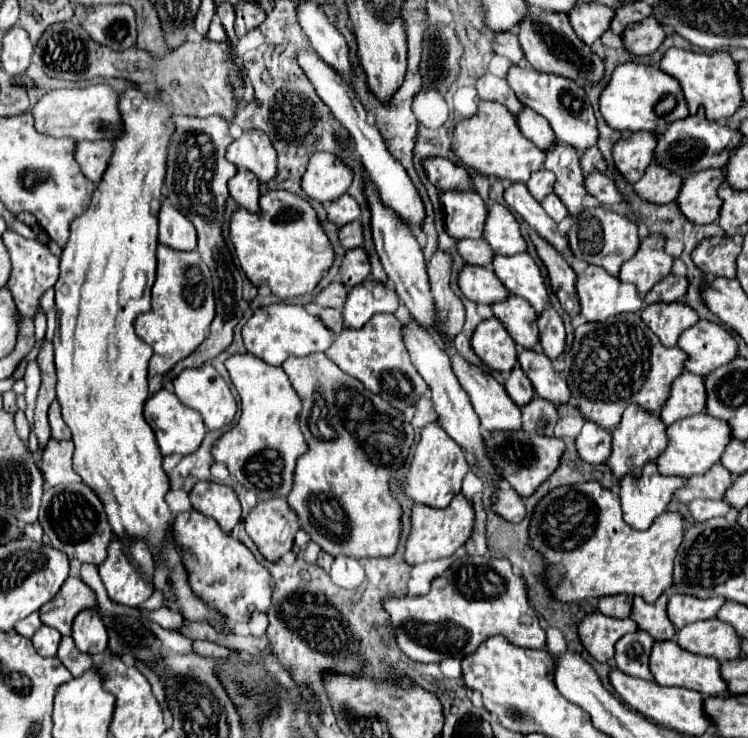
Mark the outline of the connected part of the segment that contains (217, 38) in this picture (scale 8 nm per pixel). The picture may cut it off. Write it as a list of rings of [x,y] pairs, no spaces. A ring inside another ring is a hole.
[[[218,14],[214,16],[214,20],[206,32],[206,40],[212,40],[212,42],[224,42],[226,40],[226,32],[224,32],[224,26],[222,26]]]

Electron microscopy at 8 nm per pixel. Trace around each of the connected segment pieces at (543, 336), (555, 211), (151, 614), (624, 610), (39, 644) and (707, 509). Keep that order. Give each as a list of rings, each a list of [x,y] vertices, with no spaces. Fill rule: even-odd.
[[[548,308],[546,312],[538,314],[538,330],[540,330],[540,344],[544,354],[550,360],[556,360],[562,354],[566,340],[564,322],[560,314],[554,308]]]
[[[548,194],[544,200],[542,200],[542,208],[546,210],[546,214],[556,220],[556,222],[562,222],[566,216],[568,216],[568,210],[566,206],[562,204],[562,200],[556,196],[556,194]]]
[[[162,607],[155,611],[139,611],[144,618],[148,618],[148,620],[157,623],[162,628],[166,628],[173,632],[176,632],[185,620],[178,612],[174,612],[166,607]]]
[[[616,594],[616,596],[604,596],[598,600],[598,610],[606,616],[614,618],[626,618],[632,610],[632,596],[630,594]]]
[[[42,626],[34,636],[32,636],[32,644],[36,648],[36,652],[40,656],[56,656],[58,644],[60,644],[60,632],[48,626]]]
[[[692,500],[686,506],[696,522],[704,522],[716,516],[726,516],[730,512],[730,506],[724,500]]]

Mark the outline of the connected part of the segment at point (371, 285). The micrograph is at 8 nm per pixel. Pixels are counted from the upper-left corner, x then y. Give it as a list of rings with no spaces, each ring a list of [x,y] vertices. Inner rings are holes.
[[[364,280],[348,292],[342,308],[346,328],[362,328],[378,312],[396,312],[398,296],[376,280]]]

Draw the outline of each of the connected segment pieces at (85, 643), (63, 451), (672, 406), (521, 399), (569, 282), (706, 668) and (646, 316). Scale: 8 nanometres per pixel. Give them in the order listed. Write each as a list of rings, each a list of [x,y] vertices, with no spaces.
[[[82,610],[72,624],[72,638],[76,646],[92,656],[102,654],[108,648],[108,632],[102,624],[98,610]]]
[[[58,440],[48,442],[40,470],[50,486],[80,482],[80,476],[72,468],[72,452],[74,452],[74,444],[70,440],[68,442],[58,442]]]
[[[682,372],[672,388],[666,404],[660,410],[660,420],[670,426],[676,420],[700,414],[706,410],[706,388],[704,380],[700,376],[694,376],[690,372]]]
[[[514,366],[514,368],[512,368],[512,372],[510,372],[510,376],[508,376],[504,388],[506,388],[508,396],[510,396],[520,408],[526,406],[526,404],[532,400],[532,396],[534,396],[534,388],[532,388],[530,380],[526,380],[526,374],[522,372],[520,366]]]
[[[530,230],[530,240],[534,242],[536,252],[548,270],[552,292],[560,300],[562,308],[570,316],[578,314],[580,308],[578,308],[578,296],[574,292],[574,280],[576,280],[574,270],[568,266],[568,262],[562,258],[562,254],[558,250],[554,250],[542,236],[538,236],[538,232]]]
[[[674,640],[666,642],[656,642],[650,654],[650,672],[654,680],[662,686],[680,686],[680,688],[690,688],[700,692],[702,696],[718,696],[726,692],[726,682],[720,676],[720,664],[714,658],[690,654],[682,650]]]
[[[660,302],[642,310],[642,320],[664,346],[676,346],[678,336],[698,322],[698,314],[684,302]]]

